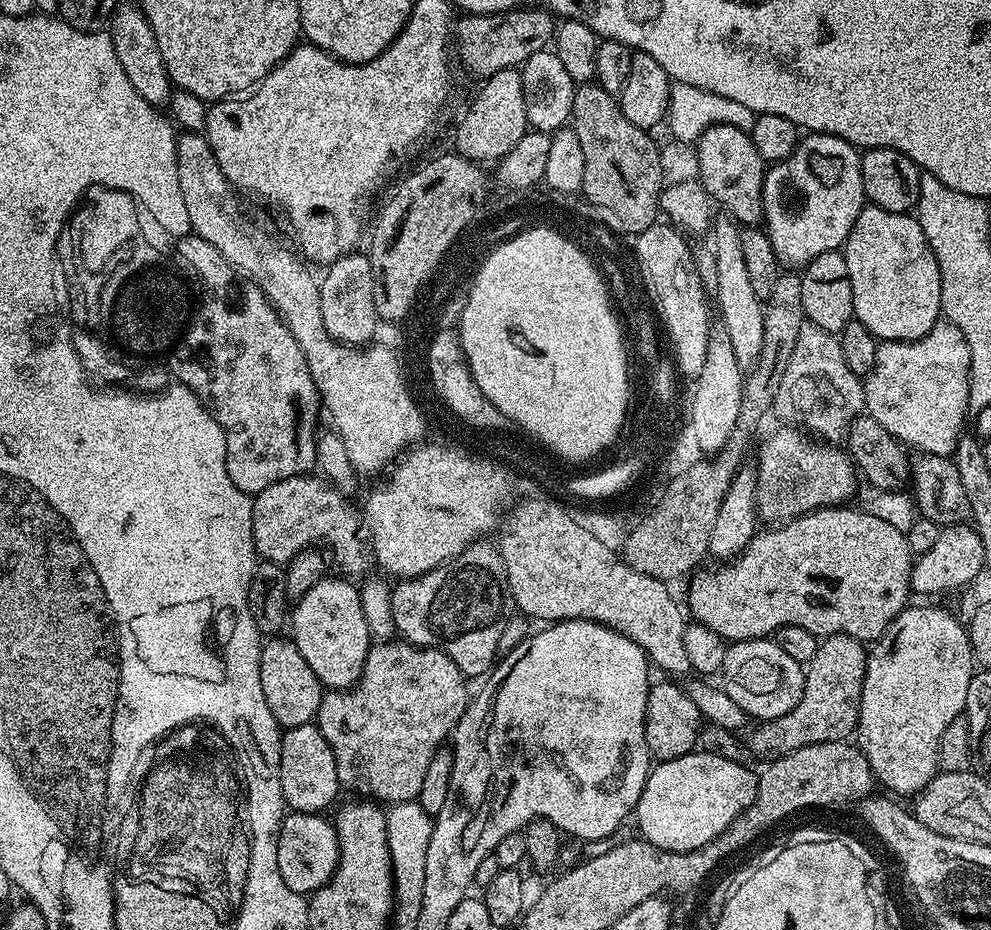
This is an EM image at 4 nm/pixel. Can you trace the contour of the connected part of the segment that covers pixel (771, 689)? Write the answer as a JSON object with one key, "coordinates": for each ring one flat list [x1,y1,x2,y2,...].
{"coordinates":[[775,639,738,640,728,644,728,653,722,669,722,677,724,676,722,687,726,694,730,694,730,698,734,698,734,702,738,702,738,706,742,706,742,710,753,721,777,720,782,714,798,706,804,689,804,673,805,669,798,662,794,662,794,658,786,654,786,650,779,648]]}

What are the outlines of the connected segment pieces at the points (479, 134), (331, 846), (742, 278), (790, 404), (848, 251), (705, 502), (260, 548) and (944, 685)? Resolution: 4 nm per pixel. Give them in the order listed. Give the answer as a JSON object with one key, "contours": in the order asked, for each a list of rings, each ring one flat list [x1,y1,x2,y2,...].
{"contours":[[[520,68,498,70,498,74,487,77,483,81,484,89,472,100,472,105,464,112,460,125,456,128,456,148,459,155,467,160,498,162,507,152,514,150,523,136,530,131,526,118,526,98,524,97,524,79,520,76]],[[292,812,284,817,278,838,278,870,282,870,282,882,290,890,301,894,317,892,336,873,340,847,336,825,326,817,315,812]],[[722,216,713,223,712,235,714,245,712,251,716,258,718,282,714,289,716,304,720,307,718,320,722,330,730,338,730,346,734,346,734,358,738,358,738,366,750,370,758,362,758,354,762,354,762,330,764,329,764,304,754,294,754,286,750,283,750,274,746,271,746,261,742,259,742,246,739,225,731,217]],[[805,322,798,330,790,362,782,370,774,412,784,419,781,421,799,426,821,441,840,442,847,437,850,422,864,411,864,382,846,366,839,335]],[[865,206,858,214,858,218,854,222,854,226,850,230,847,240,844,241,842,251,846,258,846,271,850,274,850,290,854,294,853,317,860,320,862,326,866,326,866,330,870,330,870,334,876,336,877,341,917,340,925,336,941,319,942,313,940,311,940,303,942,302,942,278,938,270,938,262,934,258,934,250,930,250,930,242,926,242,926,234,922,234,922,226,917,222,915,215,907,212,882,210,875,206]],[[733,434,715,458,700,458,704,460,685,467,681,477,672,484,663,507,652,519,637,519,633,528,627,529,622,549,625,563,635,571,665,582,673,582,679,576,687,577,693,570,699,569,708,556,710,530,714,530,718,506,722,506,722,498,741,467,743,454,744,440,740,434]],[[316,474,286,478,282,482,274,482,274,486,266,486,266,490,255,493,252,501,252,533,257,557,269,564,286,566,299,552,320,546,323,540,323,547,333,557,354,555,360,548,360,516,350,501,335,485]],[[905,608,887,632,871,645,854,740,866,762,870,762,873,777,879,783,881,780,889,788,889,793,900,798,915,797,936,777,940,735,956,716,967,709,973,675,974,661,968,629,944,608]]]}

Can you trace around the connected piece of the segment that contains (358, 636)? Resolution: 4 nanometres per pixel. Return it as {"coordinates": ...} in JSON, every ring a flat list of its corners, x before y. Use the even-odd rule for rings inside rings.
{"coordinates":[[332,579,318,582,318,586,295,601,290,612,290,638,325,689,343,690,351,688,360,679,374,639,362,612,359,587,348,580]]}

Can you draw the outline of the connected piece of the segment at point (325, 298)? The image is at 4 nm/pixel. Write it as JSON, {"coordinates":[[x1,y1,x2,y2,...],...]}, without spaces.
{"coordinates":[[357,250,339,256,327,265,324,278,319,281,321,292,322,321,333,339,345,345,364,346,373,338,378,325,374,306,374,270,367,255]]}

